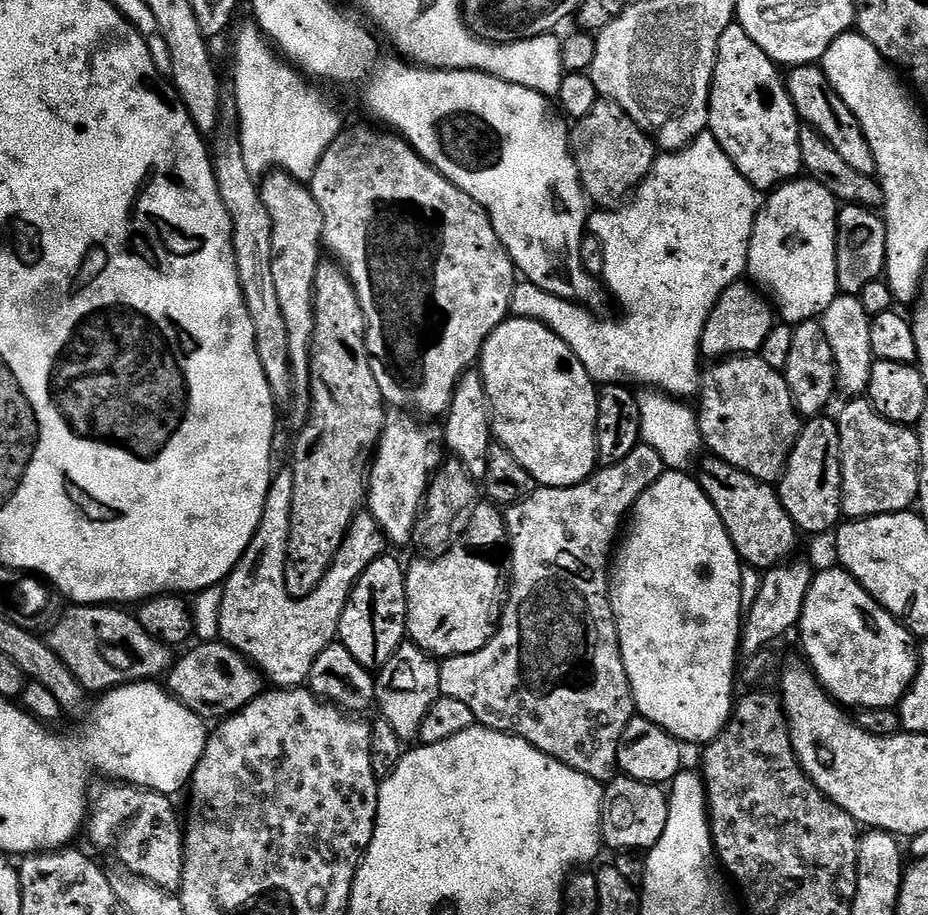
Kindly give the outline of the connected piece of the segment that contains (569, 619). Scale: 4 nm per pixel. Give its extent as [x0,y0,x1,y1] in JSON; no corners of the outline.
[440,442,665,785]

